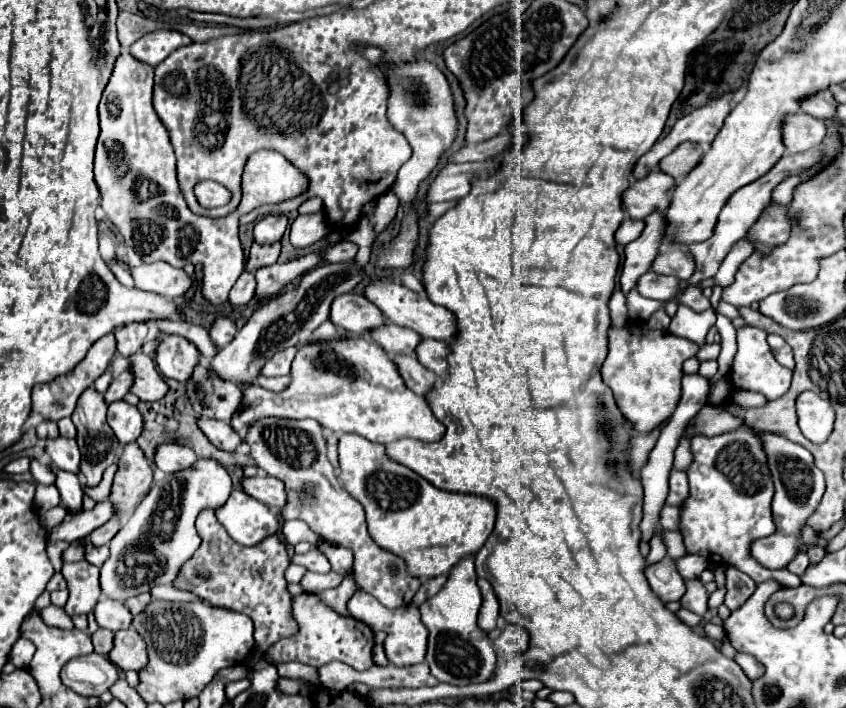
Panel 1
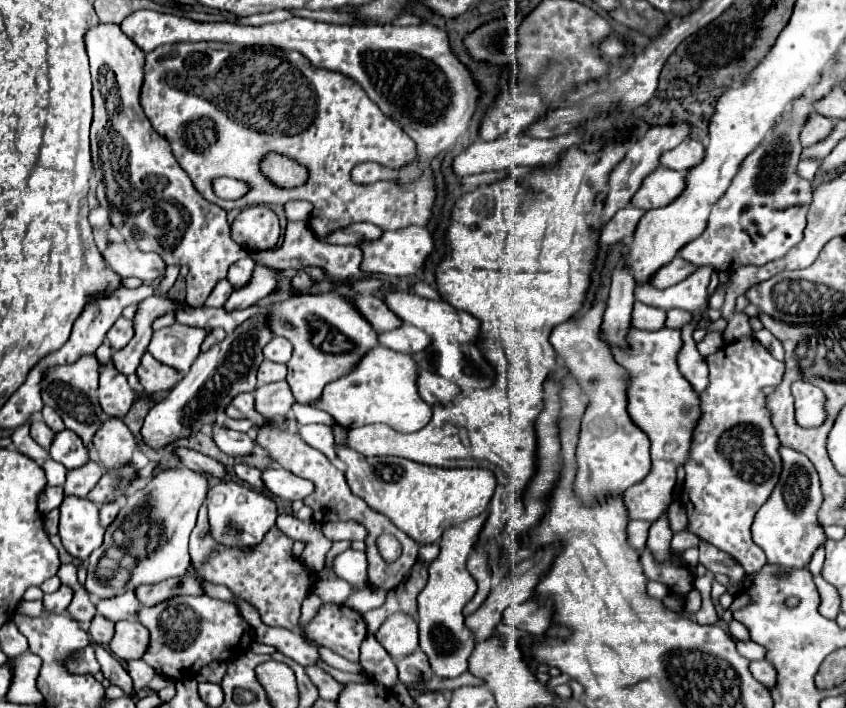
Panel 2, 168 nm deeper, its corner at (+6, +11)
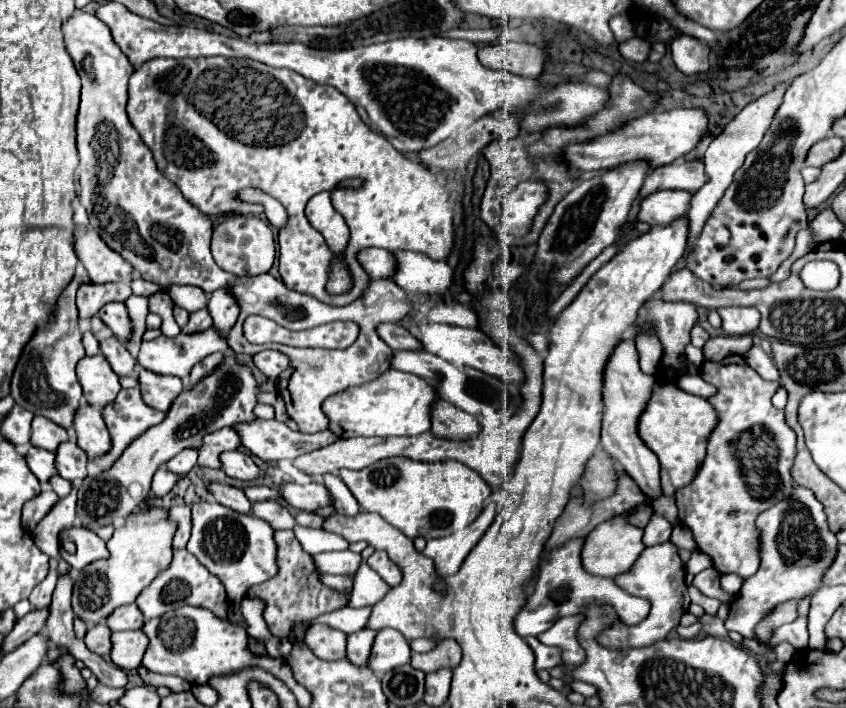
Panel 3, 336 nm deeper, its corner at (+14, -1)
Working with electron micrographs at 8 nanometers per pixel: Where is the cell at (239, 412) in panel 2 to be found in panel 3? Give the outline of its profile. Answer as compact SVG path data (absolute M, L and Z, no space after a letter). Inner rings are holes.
M250 420L250 424L234 424L234 430L238 432L240 440L242 440L242 446L248 448L254 456L262 458L264 462L276 462L276 460L282 460L282 458L298 458L306 452L312 452L312 450L318 450L322 446L328 446L336 440L336 436L326 430L326 432L318 432L318 434L302 434L302 432L294 432L290 430L286 424L278 422L278 420Z

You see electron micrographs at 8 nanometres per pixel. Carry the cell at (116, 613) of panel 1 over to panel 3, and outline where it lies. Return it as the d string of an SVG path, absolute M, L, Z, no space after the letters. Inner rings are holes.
M136 604L116 608L116 610L106 618L106 626L108 626L112 632L138 630L138 628L142 628L142 624L144 624L144 616L142 616L142 612L138 610Z

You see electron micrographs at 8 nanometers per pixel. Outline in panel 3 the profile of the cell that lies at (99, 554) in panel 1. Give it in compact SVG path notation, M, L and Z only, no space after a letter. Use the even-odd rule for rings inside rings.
M74 526L74 528L68 528L68 534L72 536L74 540L74 546L76 546L76 552L66 552L66 550L60 550L60 556L74 568L74 570L82 570L84 566L88 566L90 562L94 560L100 560L100 558L108 558L108 550L106 550L106 542L102 538L98 538L96 532L90 532L88 528L82 528L82 526Z

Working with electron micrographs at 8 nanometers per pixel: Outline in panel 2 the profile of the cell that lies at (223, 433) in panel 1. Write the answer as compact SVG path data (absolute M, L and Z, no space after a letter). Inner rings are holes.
M214 424L214 442L228 456L248 456L256 446L256 442L248 434L234 432L218 424Z

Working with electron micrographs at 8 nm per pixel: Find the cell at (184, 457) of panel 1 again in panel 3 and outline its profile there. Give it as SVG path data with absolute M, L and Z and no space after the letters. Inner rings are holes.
M208 484L208 492L216 498L216 502L220 502L222 506L234 508L236 512L250 512L250 502L244 496L244 492L236 486L228 486L228 484Z

